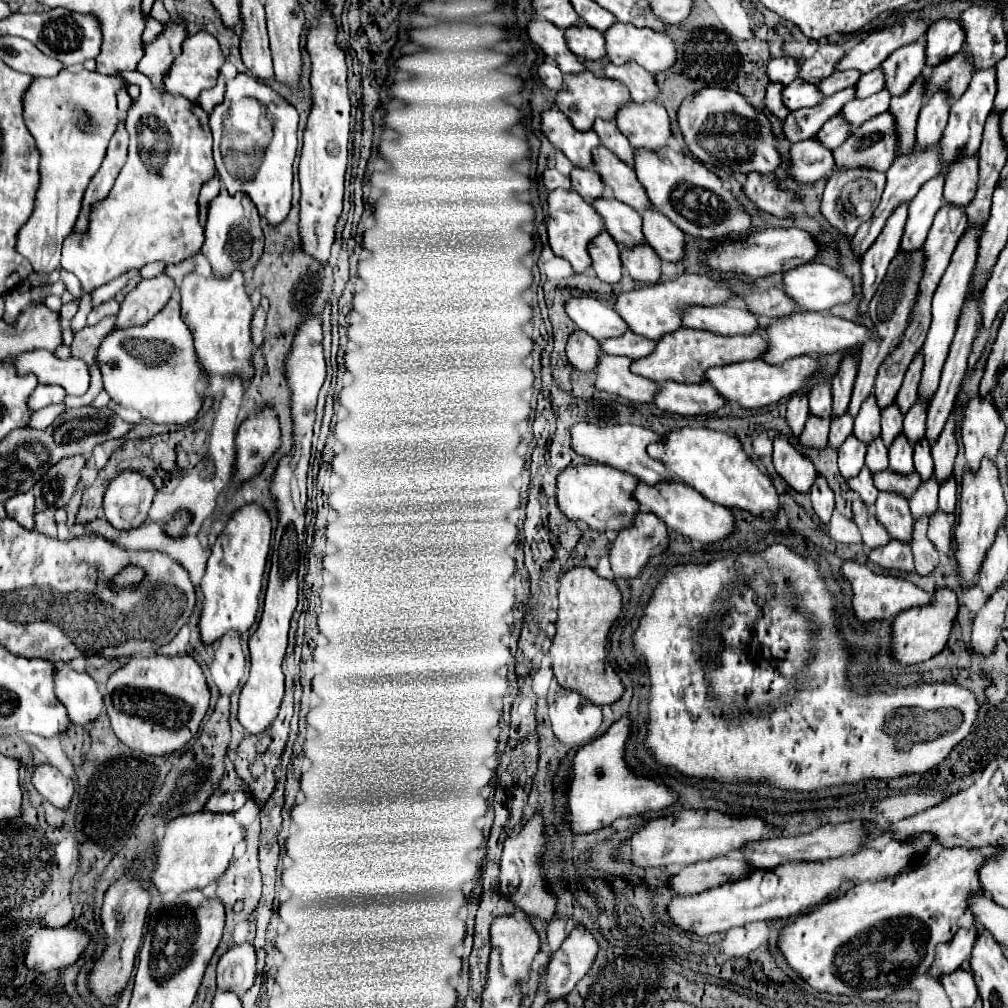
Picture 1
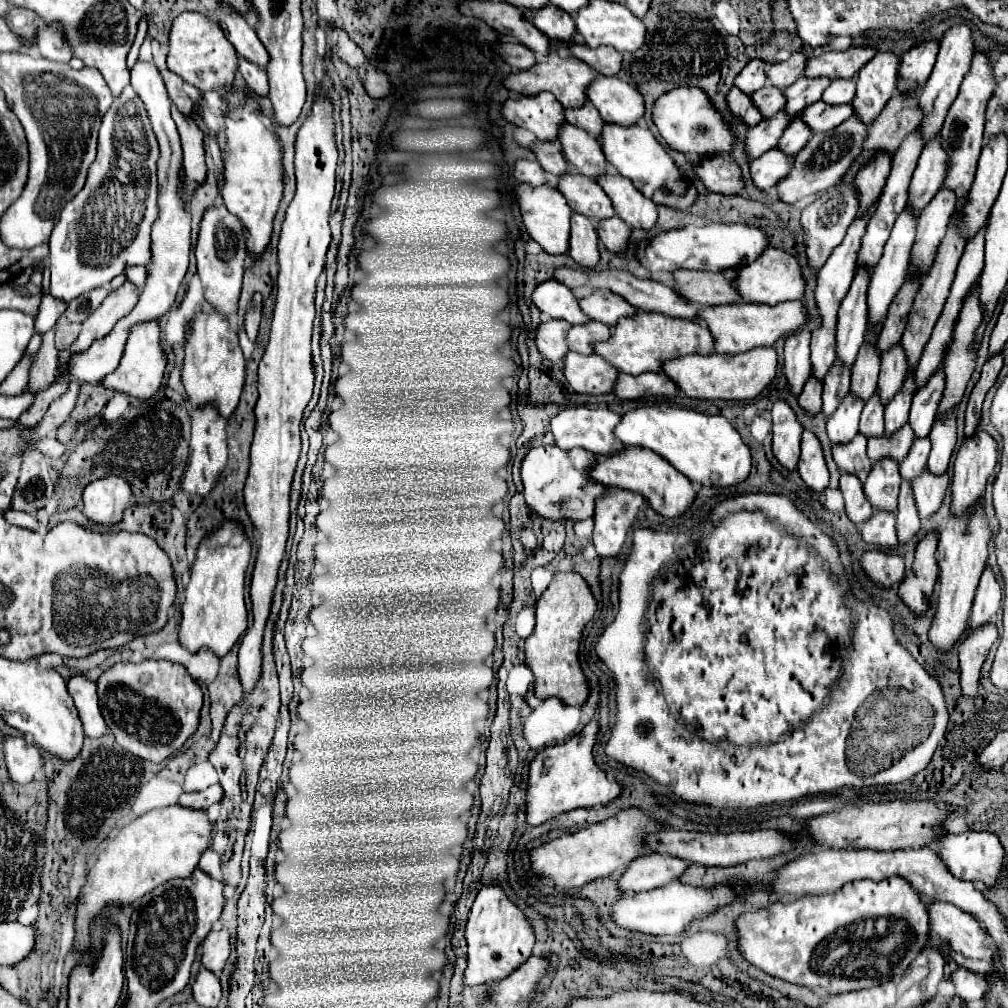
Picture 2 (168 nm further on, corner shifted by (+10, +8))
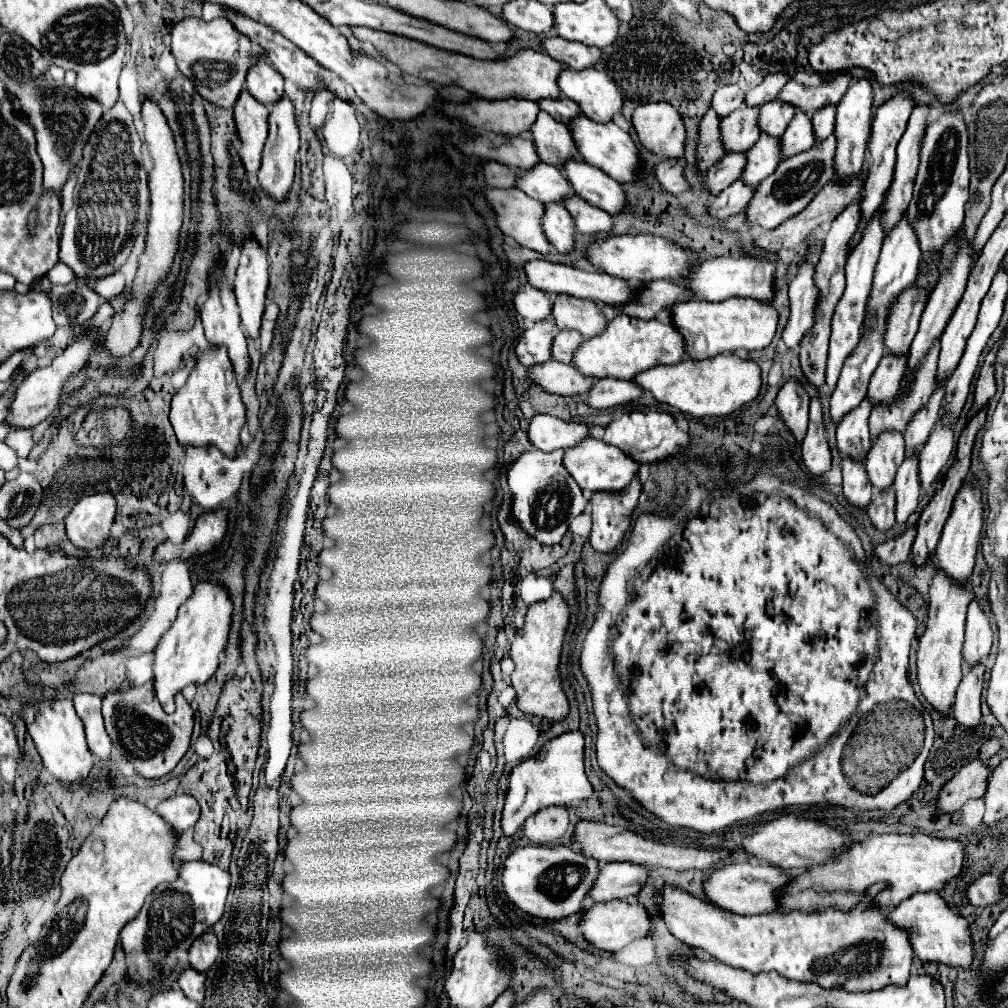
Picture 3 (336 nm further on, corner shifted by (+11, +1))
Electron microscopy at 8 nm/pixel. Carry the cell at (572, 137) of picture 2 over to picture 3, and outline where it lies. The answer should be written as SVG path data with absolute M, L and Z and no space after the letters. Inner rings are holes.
M539 112L537 122L533 124L533 140L537 146L537 154L543 162L563 168L563 160L571 160L571 156L579 156L575 148L575 140L571 140L571 132L565 124L553 120L547 112Z

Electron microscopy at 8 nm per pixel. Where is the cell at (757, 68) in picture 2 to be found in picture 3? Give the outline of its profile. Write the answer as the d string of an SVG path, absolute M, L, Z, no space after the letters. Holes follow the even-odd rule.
M727 84L727 86L721 86L715 96L713 96L713 102L711 102L711 108L717 112L719 118L731 114L733 110L737 110L741 104L743 104L743 96L745 92L739 88L739 84Z

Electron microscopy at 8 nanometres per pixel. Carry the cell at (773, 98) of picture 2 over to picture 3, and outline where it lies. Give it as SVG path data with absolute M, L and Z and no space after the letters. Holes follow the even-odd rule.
M747 104L721 120L721 134L727 152L743 152L759 140L761 132L757 120L759 108L747 108Z

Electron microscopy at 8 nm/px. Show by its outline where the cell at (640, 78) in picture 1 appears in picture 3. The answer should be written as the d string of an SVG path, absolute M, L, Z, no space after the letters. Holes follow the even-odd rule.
M551 36L543 40L543 48L549 56L567 64L569 68L575 68L577 72L583 68L593 68L593 64L599 62L599 56L601 56L599 48L591 48L579 42L569 42L561 36Z

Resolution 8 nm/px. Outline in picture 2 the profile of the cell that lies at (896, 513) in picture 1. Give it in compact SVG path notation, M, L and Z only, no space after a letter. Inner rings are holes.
M884 457L876 461L864 481L864 493L874 509L878 511L896 511L898 501L898 487L900 487L900 473L898 461L892 457Z

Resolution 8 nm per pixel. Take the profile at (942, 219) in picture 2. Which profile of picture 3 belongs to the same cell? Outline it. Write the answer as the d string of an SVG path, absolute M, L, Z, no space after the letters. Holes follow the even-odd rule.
M911 284L911 288L907 288L907 292L895 300L895 308L891 308L891 320L887 320L887 336L883 340L885 354L903 356L903 352L909 352L927 298L929 296L923 292L923 288L915 288L915 284Z

